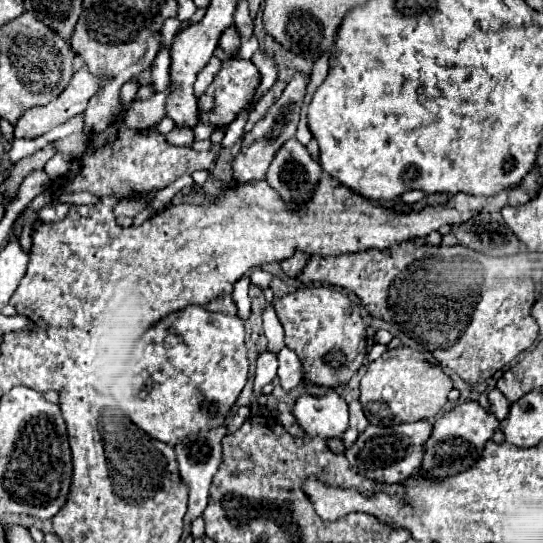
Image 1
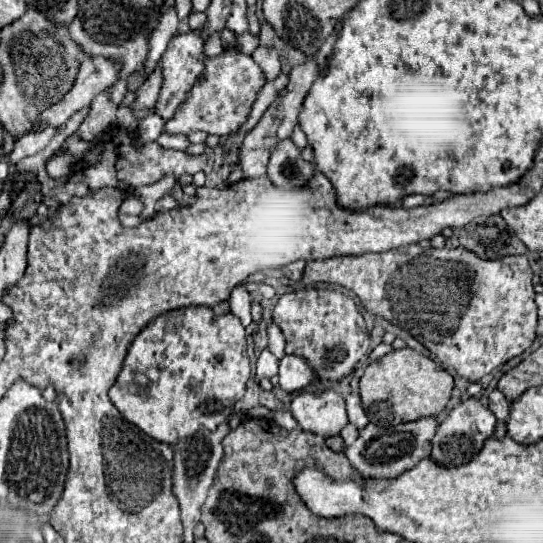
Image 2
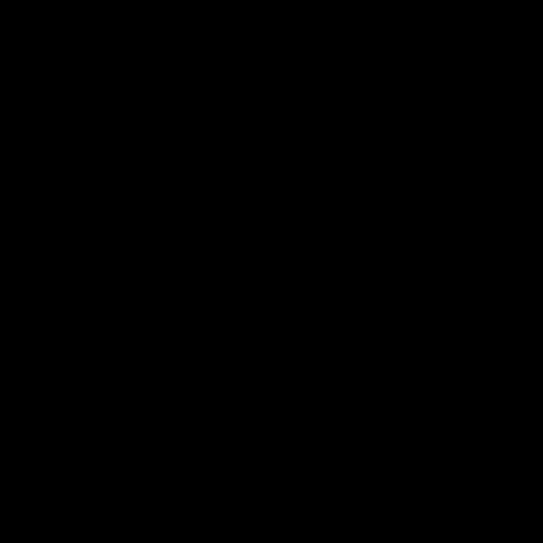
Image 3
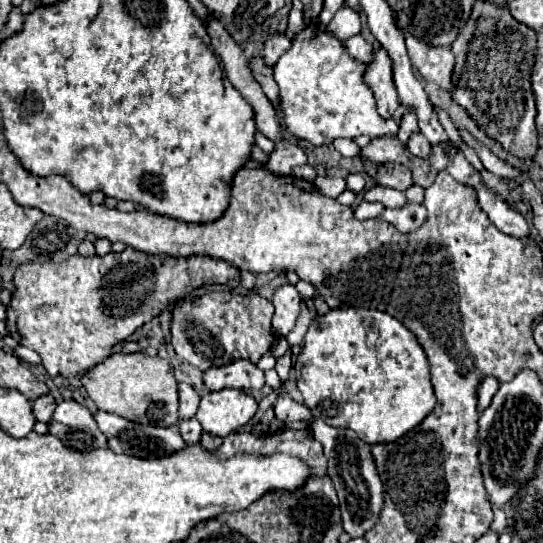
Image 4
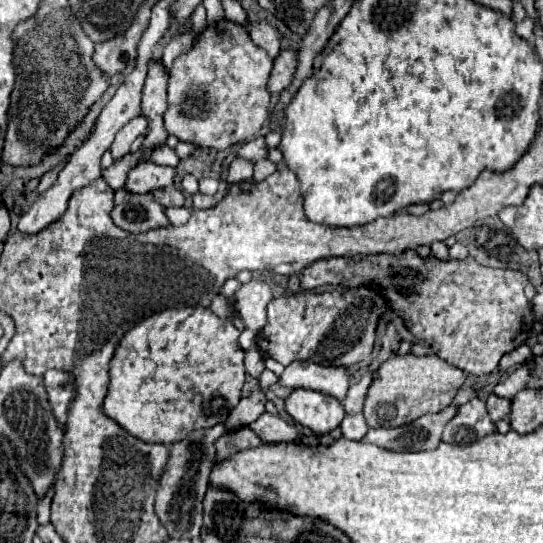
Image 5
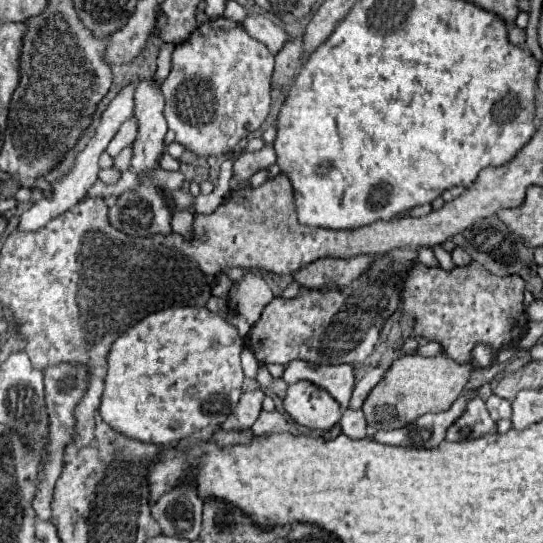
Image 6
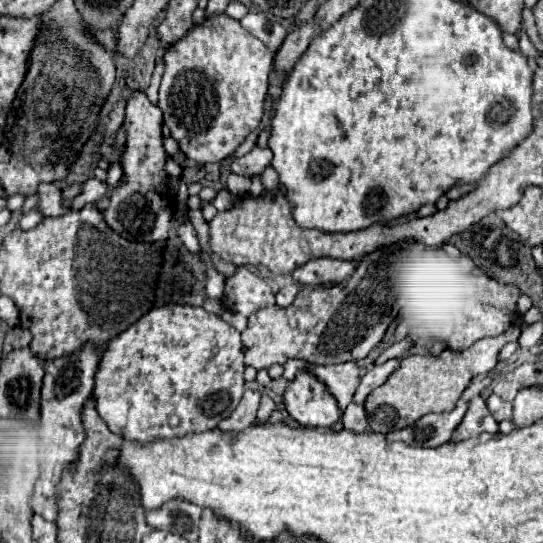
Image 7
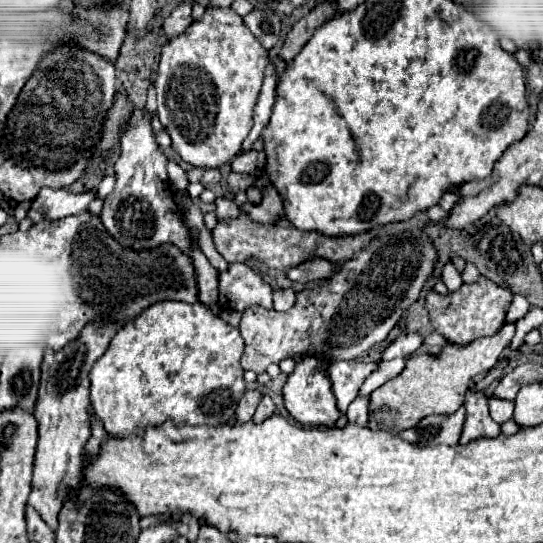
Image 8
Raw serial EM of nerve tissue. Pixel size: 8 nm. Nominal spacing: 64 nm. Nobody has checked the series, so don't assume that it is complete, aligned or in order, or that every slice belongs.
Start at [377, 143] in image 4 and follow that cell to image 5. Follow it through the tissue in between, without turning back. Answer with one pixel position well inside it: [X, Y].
[164, 156]

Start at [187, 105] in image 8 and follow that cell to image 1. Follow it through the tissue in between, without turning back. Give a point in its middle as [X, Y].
[235, 85]

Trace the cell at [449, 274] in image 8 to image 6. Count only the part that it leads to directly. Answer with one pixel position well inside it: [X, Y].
[443, 256]

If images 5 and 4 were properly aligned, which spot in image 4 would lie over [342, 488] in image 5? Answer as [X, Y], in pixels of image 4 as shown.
[200, 488]

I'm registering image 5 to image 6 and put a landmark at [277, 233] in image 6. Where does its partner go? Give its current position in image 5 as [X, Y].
[277, 233]

